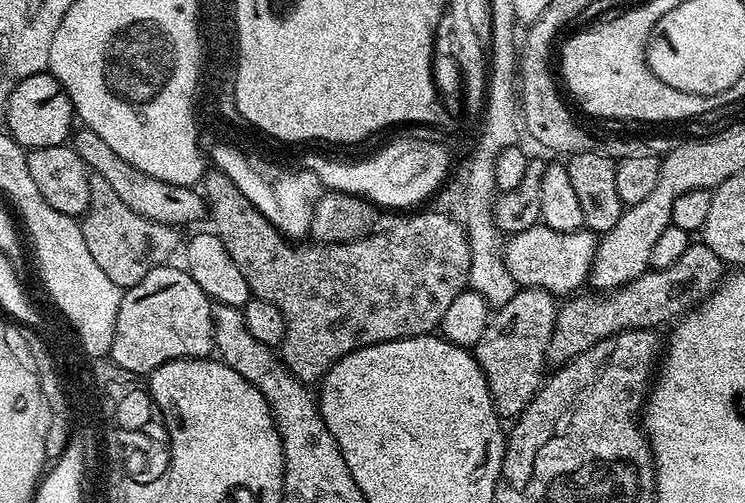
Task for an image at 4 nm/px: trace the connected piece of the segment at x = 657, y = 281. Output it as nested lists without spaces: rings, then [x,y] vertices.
[[[702,242],[689,243],[686,254],[674,266],[652,268],[620,288],[601,291],[596,296],[573,295],[559,305],[554,330],[548,347],[548,360],[553,365],[567,364],[607,336],[626,328],[649,328],[675,321],[711,296],[726,275],[726,265],[710,246]]]

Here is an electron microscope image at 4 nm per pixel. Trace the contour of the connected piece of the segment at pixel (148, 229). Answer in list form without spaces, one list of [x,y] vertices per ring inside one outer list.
[[[97,175],[90,179],[90,202],[79,226],[94,262],[98,262],[98,266],[106,273],[106,278],[110,278],[110,282],[122,290],[133,288],[142,282],[153,262],[160,266],[167,265],[171,261],[168,259],[172,256],[172,250],[181,247],[180,236],[176,233],[179,231],[173,225],[156,224],[142,218],[140,214],[134,214],[134,210],[130,210],[130,206],[126,206],[126,202],[114,194],[110,182]]]

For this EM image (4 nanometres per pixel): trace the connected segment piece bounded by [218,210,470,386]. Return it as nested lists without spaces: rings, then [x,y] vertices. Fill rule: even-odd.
[[[246,210],[243,216],[244,221],[241,225],[230,223],[223,226],[223,231],[218,235],[222,246],[226,246],[226,254],[230,254],[230,258],[234,258],[234,266],[238,266],[242,278],[246,278],[246,286],[250,286],[252,296],[258,300],[265,300],[274,306],[278,306],[278,310],[282,310],[282,314],[286,318],[286,338],[282,338],[278,355],[283,360],[284,365],[297,376],[303,384],[312,386],[317,382],[323,381],[324,375],[329,369],[346,354],[350,354],[359,348],[365,348],[371,344],[381,344],[382,342],[390,342],[391,340],[401,340],[402,338],[410,338],[411,336],[423,336],[432,334],[439,329],[440,323],[444,321],[446,310],[450,310],[450,302],[454,302],[454,298],[458,298],[460,292],[468,288],[468,275],[470,274],[470,246],[468,245],[467,231],[459,219],[456,220],[452,216],[447,216],[444,212],[420,212],[424,210],[416,210],[411,214],[384,214],[379,217],[379,230],[373,231],[371,234],[361,237],[358,240],[352,240],[345,244],[324,244],[307,242],[293,242],[285,237],[274,225],[271,224],[257,210]]]

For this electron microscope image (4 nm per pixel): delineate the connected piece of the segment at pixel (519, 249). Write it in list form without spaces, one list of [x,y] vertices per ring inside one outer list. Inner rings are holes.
[[[537,223],[507,237],[502,249],[504,265],[519,287],[542,288],[555,296],[568,296],[587,283],[597,243],[597,237],[589,229],[558,232]]]

